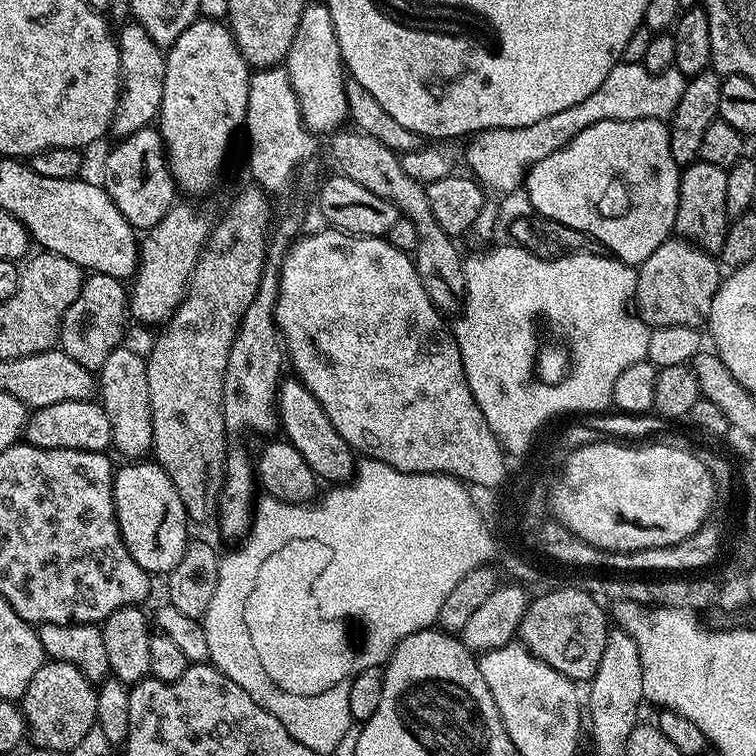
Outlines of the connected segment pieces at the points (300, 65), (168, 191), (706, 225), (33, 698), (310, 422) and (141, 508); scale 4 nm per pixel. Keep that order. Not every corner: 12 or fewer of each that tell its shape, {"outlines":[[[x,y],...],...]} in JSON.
{"outlines":[[[305,3],[286,67],[309,132],[348,120],[327,3]],[[155,127],[116,142],[102,186],[133,228],[177,203]],[[725,169],[680,173],[675,235],[719,254],[730,217]],[[49,659],[22,697],[28,736],[71,754],[96,727],[96,688]],[[299,378],[278,389],[278,424],[317,481],[358,463]],[[155,462],[115,469],[122,542],[149,574],[186,554],[190,521]]]}

